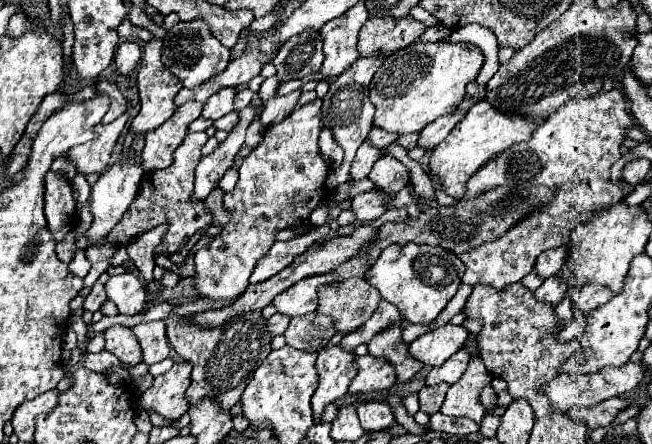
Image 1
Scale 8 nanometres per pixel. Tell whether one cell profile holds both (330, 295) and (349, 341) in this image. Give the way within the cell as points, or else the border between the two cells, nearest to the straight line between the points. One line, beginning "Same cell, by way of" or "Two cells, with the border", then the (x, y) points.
Two cells, with the border (347, 333), (353, 332), (353, 330), (359, 329), (365, 324), (371, 318), (372, 313), (377, 309), (382, 299)

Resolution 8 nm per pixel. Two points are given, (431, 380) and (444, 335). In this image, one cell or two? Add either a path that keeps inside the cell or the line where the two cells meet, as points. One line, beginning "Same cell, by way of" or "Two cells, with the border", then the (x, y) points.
Two cells, with the border (433, 367), (442, 366), (453, 354), (464, 349)

